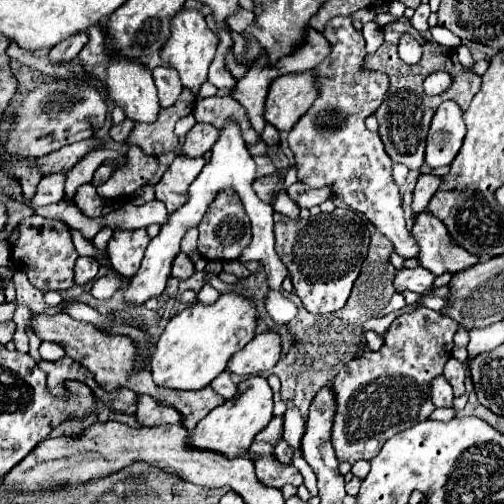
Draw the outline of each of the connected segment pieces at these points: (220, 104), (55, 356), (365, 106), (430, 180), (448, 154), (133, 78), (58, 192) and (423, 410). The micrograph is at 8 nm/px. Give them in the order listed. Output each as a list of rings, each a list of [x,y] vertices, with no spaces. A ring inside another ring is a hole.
[[[216,94],[212,98],[196,98],[192,112],[194,112],[196,122],[208,122],[218,130],[222,130],[228,120],[234,120],[240,126],[246,144],[250,144],[250,146],[254,146],[254,142],[262,140],[248,126],[248,116],[244,114],[244,108],[230,94],[224,94],[224,96]]]
[[[42,342],[42,346],[40,346],[40,356],[42,356],[42,360],[56,362],[56,360],[64,358],[64,348],[62,348],[62,346],[56,346],[56,344],[52,344],[52,342]]]
[[[336,16],[332,18],[326,28],[324,28],[324,38],[330,42],[332,52],[316,66],[312,68],[312,74],[316,78],[318,84],[318,98],[312,102],[312,106],[308,108],[308,112],[296,122],[296,126],[290,130],[288,134],[288,144],[290,150],[296,158],[296,168],[298,168],[298,180],[308,184],[310,188],[324,188],[330,186],[332,196],[342,198],[348,208],[352,208],[354,212],[364,214],[396,248],[396,252],[404,258],[418,258],[418,242],[414,240],[414,236],[410,234],[410,230],[406,228],[404,222],[404,214],[402,214],[402,200],[400,200],[400,192],[398,186],[392,178],[392,166],[394,162],[390,160],[390,156],[384,150],[384,144],[378,136],[378,132],[370,132],[364,124],[364,120],[376,112],[388,92],[388,76],[382,72],[366,72],[362,70],[362,60],[366,56],[366,46],[364,46],[364,36],[360,30],[356,30],[352,26],[350,16]]]
[[[422,174],[416,182],[414,188],[414,200],[412,200],[412,216],[416,218],[418,214],[422,214],[432,198],[432,194],[438,190],[440,186],[440,178],[432,176],[432,174]]]
[[[456,102],[440,104],[428,132],[426,164],[430,168],[450,166],[462,146],[464,136],[466,126],[462,120],[462,110],[456,106]]]
[[[94,26],[92,30],[88,30],[88,34],[90,34],[88,46],[84,46],[84,50],[78,56],[84,64],[84,68],[90,70],[108,88],[108,96],[116,102],[116,106],[120,106],[124,110],[128,120],[156,122],[160,104],[158,104],[158,94],[156,94],[156,86],[154,86],[150,70],[146,70],[144,66],[140,66],[128,58],[110,58],[106,54],[106,38],[104,38],[106,34],[104,34],[102,26]]]
[[[61,173],[43,176],[37,186],[37,191],[31,199],[34,206],[46,206],[59,202],[64,197],[64,184],[66,178]]]
[[[416,308],[392,322],[390,330],[386,332],[386,340],[378,352],[370,352],[366,348],[360,358],[350,360],[342,366],[338,376],[332,380],[332,386],[336,386],[336,402],[340,402],[340,410],[336,412],[336,422],[332,430],[332,446],[340,462],[354,464],[358,460],[372,460],[388,438],[426,420],[434,412],[436,406],[432,404],[430,382],[442,374],[444,362],[452,356],[452,336],[456,328],[458,324],[452,318],[444,318],[440,312]]]

